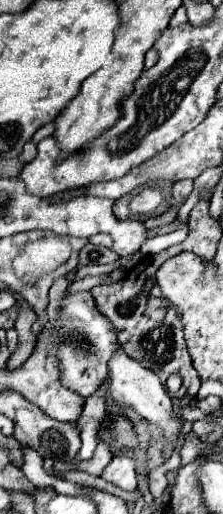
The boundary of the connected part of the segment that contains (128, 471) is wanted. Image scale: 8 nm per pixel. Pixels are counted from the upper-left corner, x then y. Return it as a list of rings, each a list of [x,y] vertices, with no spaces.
[[[115,456],[111,464],[105,468],[103,476],[107,482],[113,482],[121,490],[137,490],[137,476],[135,476],[135,462],[129,456]]]

